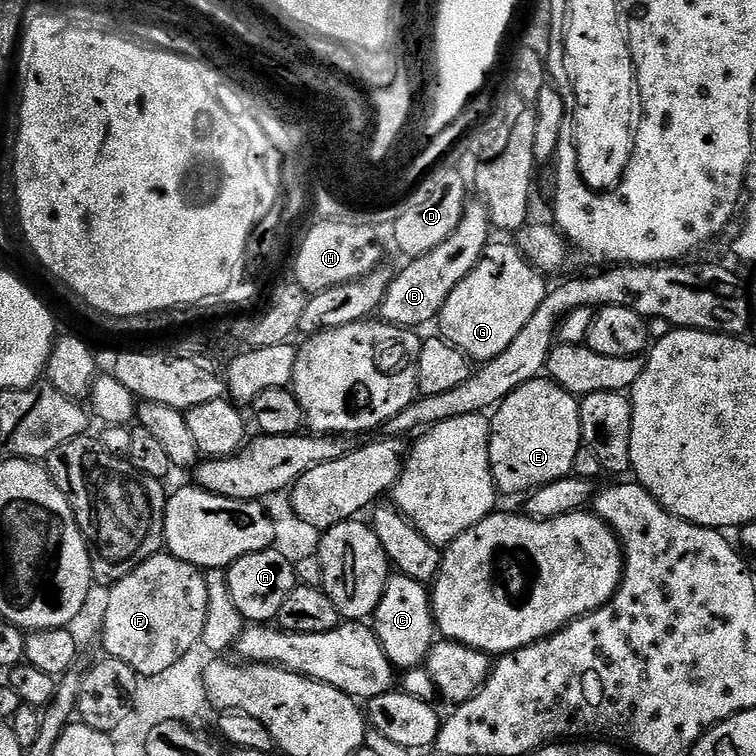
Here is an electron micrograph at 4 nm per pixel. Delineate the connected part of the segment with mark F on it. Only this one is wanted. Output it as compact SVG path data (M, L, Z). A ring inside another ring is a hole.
M167 554L151 556L126 578L107 589L104 648L109 657L126 662L137 677L163 677L203 638L208 590L205 573Z

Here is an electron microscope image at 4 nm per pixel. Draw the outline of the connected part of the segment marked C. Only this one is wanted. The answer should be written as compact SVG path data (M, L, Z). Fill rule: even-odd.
M389 575L388 585L382 594L382 602L378 602L376 607L374 631L393 668L407 670L421 667L427 661L432 645L438 639L429 589L421 581L409 576Z

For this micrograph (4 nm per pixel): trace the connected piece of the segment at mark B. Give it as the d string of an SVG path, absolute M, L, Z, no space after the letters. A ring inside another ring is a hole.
M472 198L464 205L464 213L458 222L458 228L440 246L434 246L426 254L409 259L408 265L397 276L388 281L386 298L380 303L379 319L385 324L396 324L400 328L419 329L419 324L428 324L439 317L442 306L446 306L446 298L450 298L450 290L474 270L474 266L482 258L484 248L490 243L488 231L494 225L488 216L488 208L479 199Z

